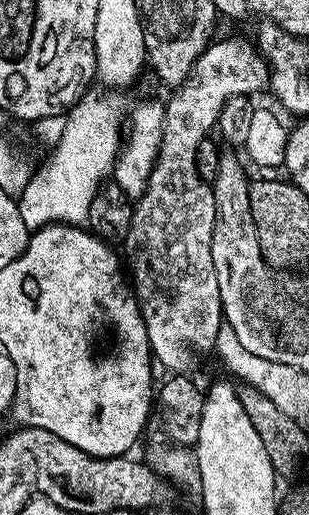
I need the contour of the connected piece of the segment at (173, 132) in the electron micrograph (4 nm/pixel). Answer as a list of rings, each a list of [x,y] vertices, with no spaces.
[[[229,37],[219,41],[214,40],[207,46],[195,61],[194,67],[191,69],[191,74],[186,80],[178,86],[172,93],[171,99],[167,99],[164,106],[163,118],[163,135],[161,147],[158,151],[158,161],[154,165],[153,171],[150,173],[149,183],[147,184],[146,191],[140,196],[131,212],[130,231],[126,234],[123,240],[123,247],[127,251],[125,259],[129,261],[131,267],[131,283],[132,288],[135,290],[135,297],[139,300],[139,309],[142,311],[142,317],[145,319],[146,330],[149,331],[149,341],[154,360],[159,362],[169,370],[173,375],[189,375],[194,369],[197,361],[198,351],[211,351],[216,343],[217,335],[224,325],[223,319],[223,303],[220,295],[220,284],[217,280],[217,271],[213,262],[212,251],[212,237],[213,227],[216,225],[216,199],[214,188],[210,182],[201,179],[201,175],[197,172],[197,149],[203,141],[205,141],[212,131],[218,126],[221,111],[224,109],[224,103],[231,98],[237,97],[253,97],[253,94],[264,91],[270,86],[270,66],[264,60],[263,56],[255,48],[254,42],[251,42],[243,37]]]

